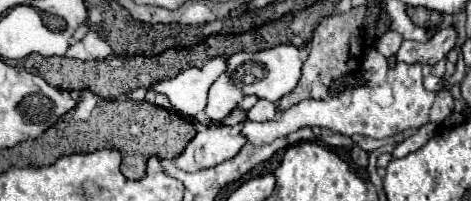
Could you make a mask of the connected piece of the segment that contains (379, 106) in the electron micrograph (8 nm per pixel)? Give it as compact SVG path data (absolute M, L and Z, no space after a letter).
M374 47L366 51L362 59L364 77L368 79L368 85L346 89L334 97L328 97L324 101L316 99L304 99L296 105L292 105L288 111L282 111L276 119L254 123L244 121L240 133L248 139L252 145L266 145L272 143L278 137L286 137L292 131L298 131L302 127L322 127L330 129L334 133L344 133L348 137L374 137L384 139L394 133L400 133L404 129L418 129L426 123L442 123L454 109L454 99L448 91L430 93L422 85L422 65L414 63L398 63L396 67L388 67L382 53L378 53Z

